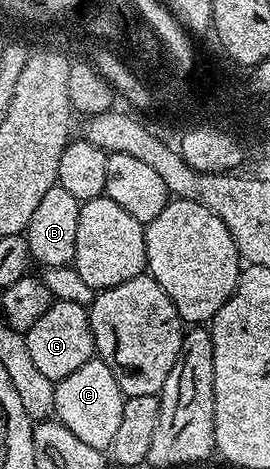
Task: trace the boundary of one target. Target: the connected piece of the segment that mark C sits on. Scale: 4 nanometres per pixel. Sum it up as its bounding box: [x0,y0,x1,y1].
[54,357,124,452]

